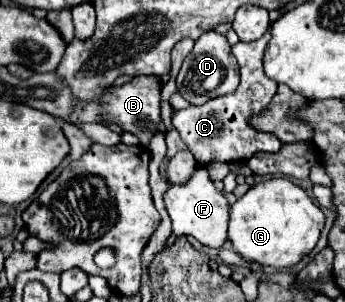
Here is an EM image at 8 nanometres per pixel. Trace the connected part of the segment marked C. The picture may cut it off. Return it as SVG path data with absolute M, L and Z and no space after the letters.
M266 32L254 42L238 42L236 46L232 46L232 54L236 56L240 66L240 86L234 94L218 96L202 106L188 106L186 110L174 112L172 124L180 132L182 142L188 146L200 166L210 166L214 162L246 162L256 152L276 152L282 146L282 142L274 134L256 130L252 126L252 118L258 116L270 104L278 90L278 84L270 80L262 70L262 56L268 40L270 32Z

